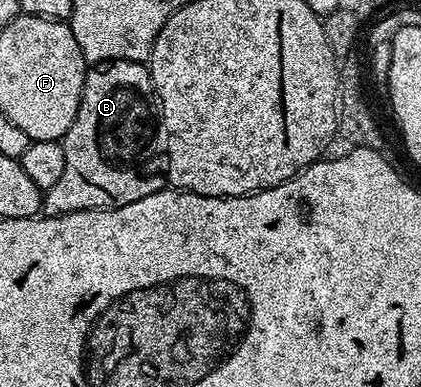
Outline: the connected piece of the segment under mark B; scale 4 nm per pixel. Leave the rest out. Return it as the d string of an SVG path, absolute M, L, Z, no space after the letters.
M109 59L106 63L92 64L85 72L85 84L83 85L83 93L81 94L81 104L75 113L75 121L71 121L71 129L67 129L63 146L65 149L65 164L63 165L63 177L59 177L59 181L55 181L55 185L51 185L43 195L43 211L45 215L66 215L67 213L75 213L76 211L103 211L114 207L122 207L128 203L139 201L143 197L147 197L156 191L164 191L167 187L167 179L164 174L161 175L145 175L145 166L152 161L163 147L163 132L159 126L159 111L155 106L155 92L153 82L149 76L149 68L145 63L136 63L135 61L127 61L126 59Z

